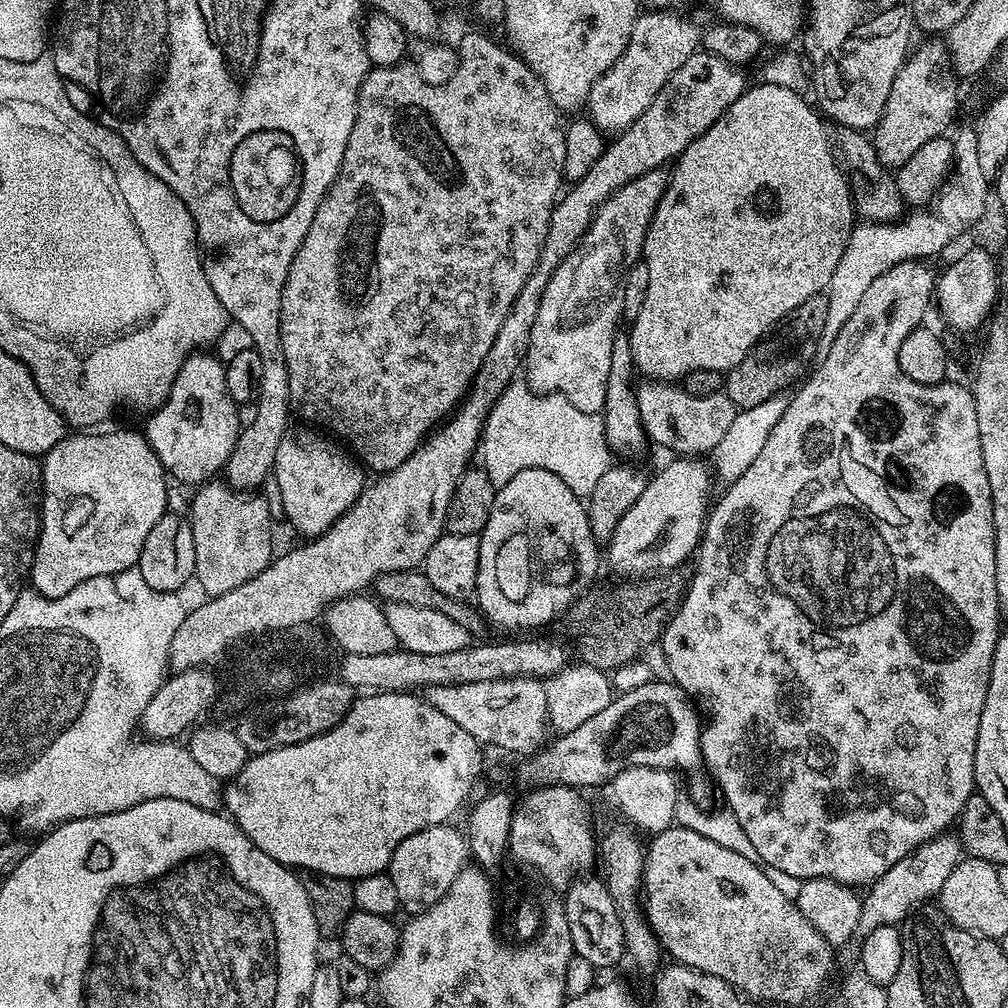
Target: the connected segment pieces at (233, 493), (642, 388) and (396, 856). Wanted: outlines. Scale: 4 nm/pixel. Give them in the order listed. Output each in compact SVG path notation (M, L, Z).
M208 482L199 489L200 492L192 500L192 516L190 515L190 523L192 526L192 533L194 534L194 566L196 567L196 575L194 577L195 583L200 583L200 588L205 593L205 597L211 598L213 596L221 596L230 590L234 590L238 586L242 586L242 582L250 582L250 578L254 578L258 574L262 574L262 570L266 570L269 564L274 559L274 551L272 552L272 508L268 505L268 500L264 496L256 496L255 491L241 490L229 486L227 483Z
M648 378L640 383L635 385L636 401L645 437L669 448L672 454L711 453L722 442L726 430L730 430L730 422L734 422L738 411L736 403L720 390L695 396L676 382Z
M445 822L418 830L394 850L386 875L394 882L394 890L398 890L400 908L408 914L419 914L435 906L452 891L454 882L465 871L464 863L470 860L470 844L465 833L452 826Z

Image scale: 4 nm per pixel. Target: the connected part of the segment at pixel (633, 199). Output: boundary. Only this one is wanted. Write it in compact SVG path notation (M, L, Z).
M655 170L621 186L597 208L578 250L554 270L526 353L526 383L532 391L559 392L578 410L603 413L614 338L624 315L624 279L630 266L641 259L648 228L668 189L668 177L667 171Z

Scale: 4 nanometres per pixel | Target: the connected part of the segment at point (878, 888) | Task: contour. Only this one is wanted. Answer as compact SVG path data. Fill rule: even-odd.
M941 834L939 836L935 836L935 838L933 840L927 840L926 843L923 844L922 846L918 846L906 858L902 858L898 862L894 862L894 866L890 866L890 870L886 870L886 874L882 874L876 880L872 881L870 887L867 889L867 892L869 891L868 900L867 900L867 896L866 896L866 903L863 905L863 908L862 908L862 915L860 918L859 931L861 933L866 934L870 930L874 930L878 926L890 926L891 924L899 925L901 923L900 920L905 919L904 921L907 921L909 919L908 911L910 911L911 908L918 907L919 904L923 902L923 900L928 900L931 898L931 896L932 896L932 899L939 897L940 891L942 890L942 886L946 882L946 878L950 878L950 874L952 873L952 871L955 870L960 865L961 859L962 859L962 845L961 845L959 839L957 839L957 837L952 834Z

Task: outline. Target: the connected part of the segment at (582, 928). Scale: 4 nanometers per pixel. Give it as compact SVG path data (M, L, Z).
M581 874L568 885L563 893L564 917L570 930L572 950L588 964L596 968L612 968L620 959L625 959L624 931L618 918L615 902L610 898L608 887L599 875Z

